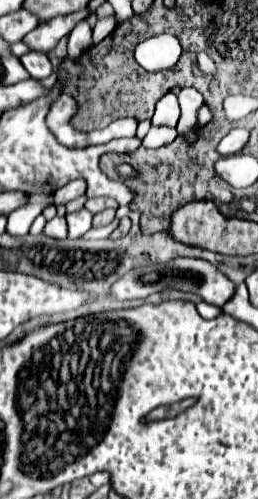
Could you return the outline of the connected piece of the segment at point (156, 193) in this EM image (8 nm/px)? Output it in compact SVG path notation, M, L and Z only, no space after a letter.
M217 128L217 134L213 136L201 136L201 142L195 146L187 146L181 138L177 138L173 144L153 150L153 156L145 158L145 152L137 152L133 156L119 156L119 154L107 154L105 166L101 170L113 178L113 166L117 164L137 164L137 180L131 180L135 186L135 200L129 204L131 210L141 212L141 232L143 234L155 234L165 232L171 224L171 214L193 200L215 200L213 188L221 182L221 178L215 174L213 164L217 162L217 144L223 138L223 130Z

